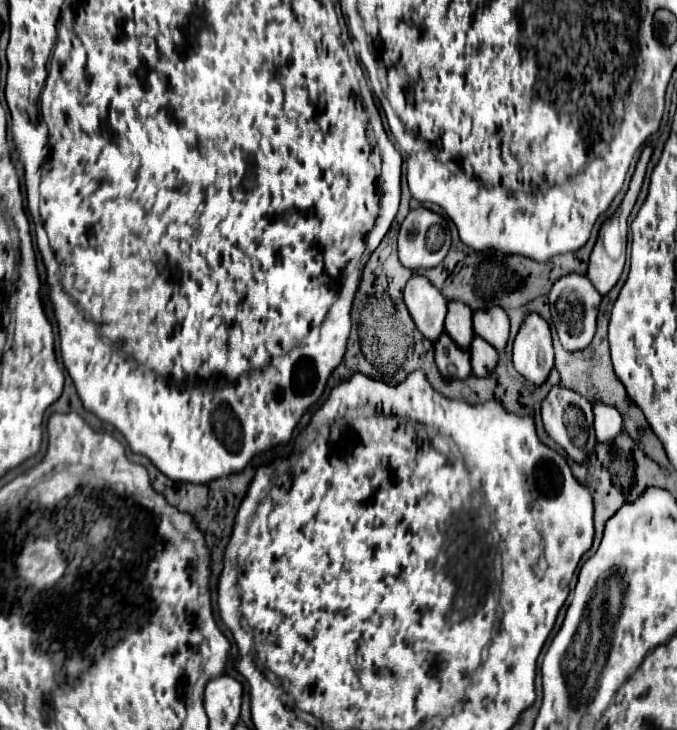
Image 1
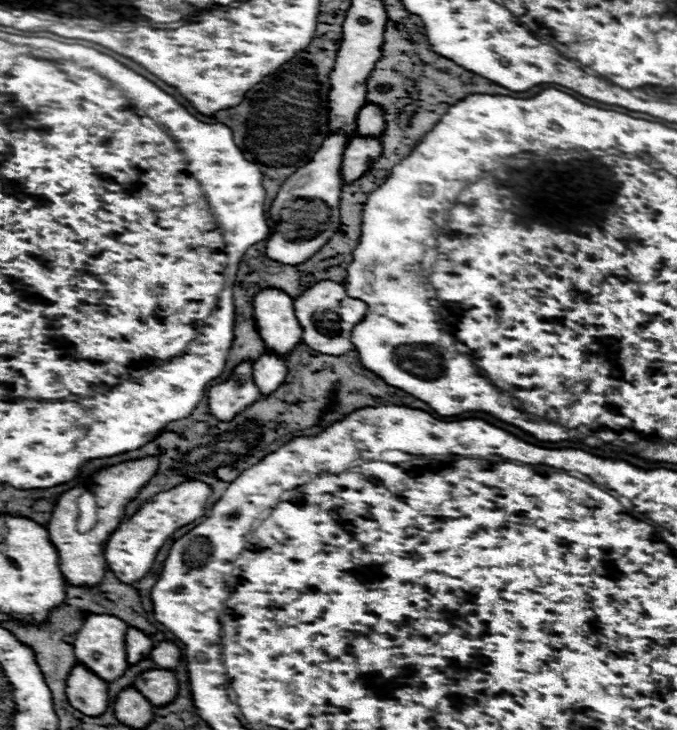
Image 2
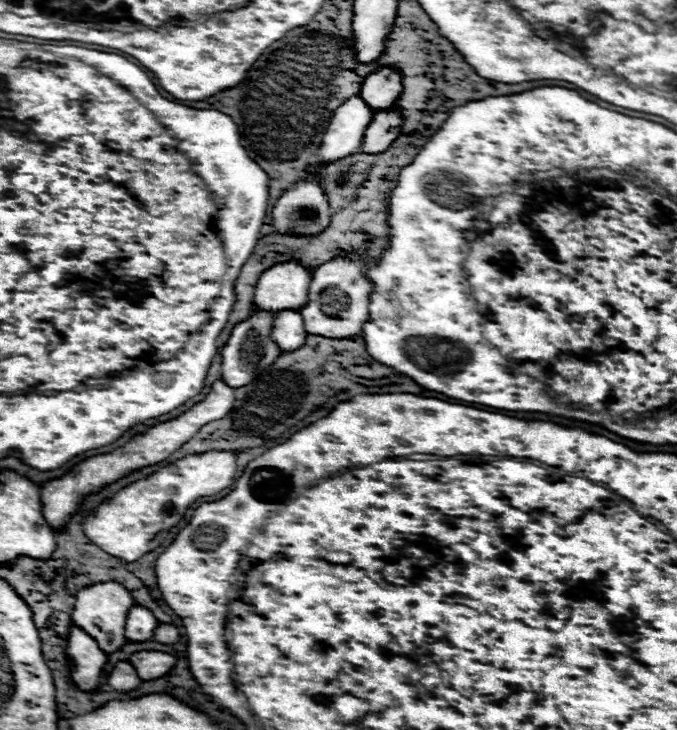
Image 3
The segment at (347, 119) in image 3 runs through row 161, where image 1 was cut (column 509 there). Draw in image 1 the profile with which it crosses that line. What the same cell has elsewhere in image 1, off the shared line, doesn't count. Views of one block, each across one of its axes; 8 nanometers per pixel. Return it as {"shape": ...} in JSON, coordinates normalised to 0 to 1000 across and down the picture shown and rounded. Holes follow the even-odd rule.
{"shape":[[[742,422],[703,425],[697,433],[700,458],[712,460],[721,471],[727,471],[736,482],[747,479],[753,463],[753,438]]]}

